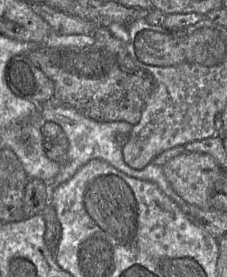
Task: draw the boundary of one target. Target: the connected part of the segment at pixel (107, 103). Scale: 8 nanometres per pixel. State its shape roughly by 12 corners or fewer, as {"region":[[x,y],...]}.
{"region":[[104,26],[86,47],[27,54],[53,99],[137,124],[152,75]]}

